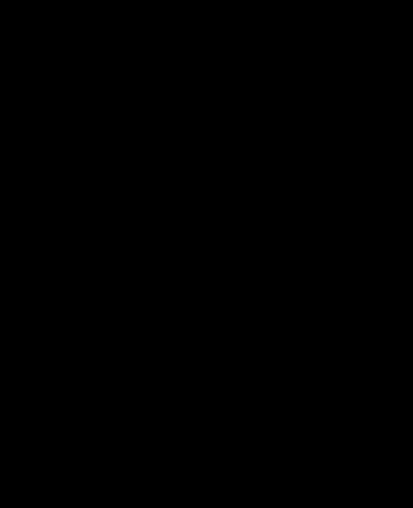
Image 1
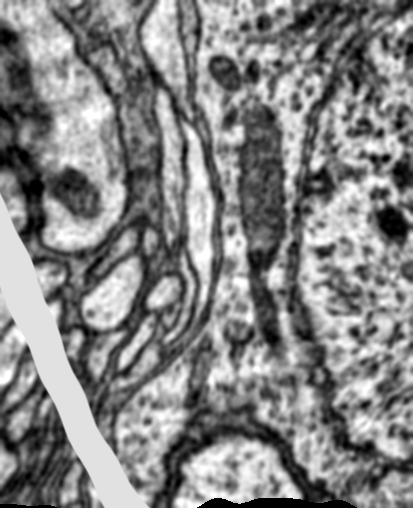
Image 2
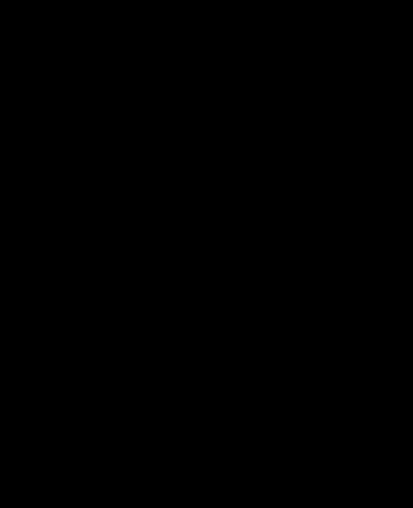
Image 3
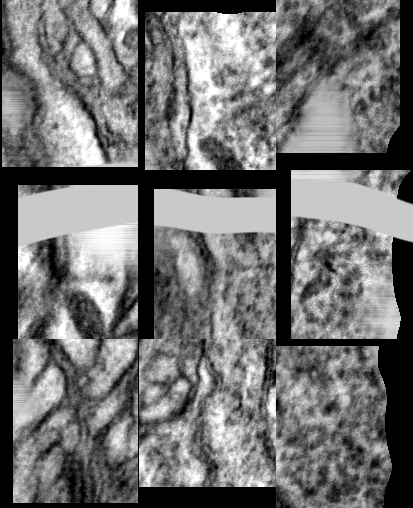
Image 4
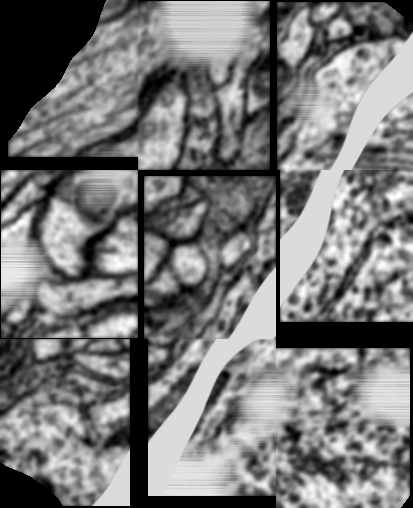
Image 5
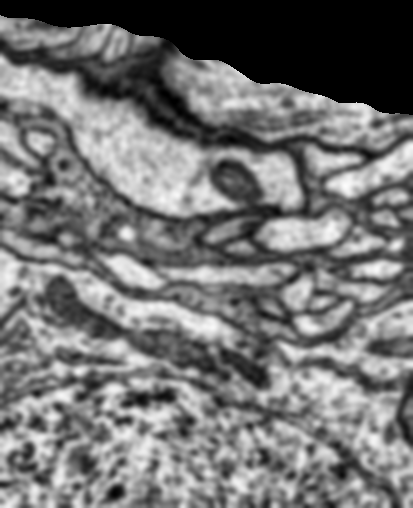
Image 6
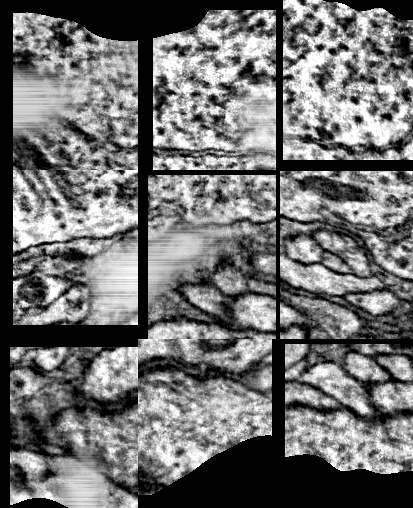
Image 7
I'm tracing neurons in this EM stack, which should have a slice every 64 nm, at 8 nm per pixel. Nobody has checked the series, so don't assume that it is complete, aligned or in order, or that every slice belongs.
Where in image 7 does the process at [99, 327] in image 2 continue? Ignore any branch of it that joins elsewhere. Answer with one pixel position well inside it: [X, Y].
[264, 313]

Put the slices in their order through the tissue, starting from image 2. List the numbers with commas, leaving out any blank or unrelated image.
2, 6, 4, 7, 5

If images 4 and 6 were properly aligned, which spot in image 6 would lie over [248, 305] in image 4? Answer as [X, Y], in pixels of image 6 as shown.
[179, 342]

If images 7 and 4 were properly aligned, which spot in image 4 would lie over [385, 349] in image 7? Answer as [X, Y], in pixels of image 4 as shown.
[77, 446]

